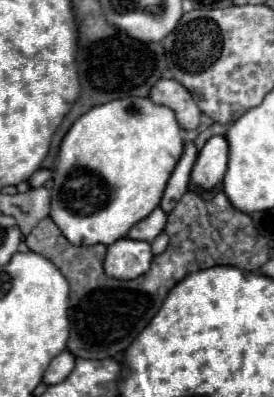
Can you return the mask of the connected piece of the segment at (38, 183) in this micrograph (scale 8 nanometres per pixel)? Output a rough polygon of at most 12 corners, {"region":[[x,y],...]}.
{"region":[[39,169],[31,175],[32,188],[43,187],[53,175],[51,169]]}

